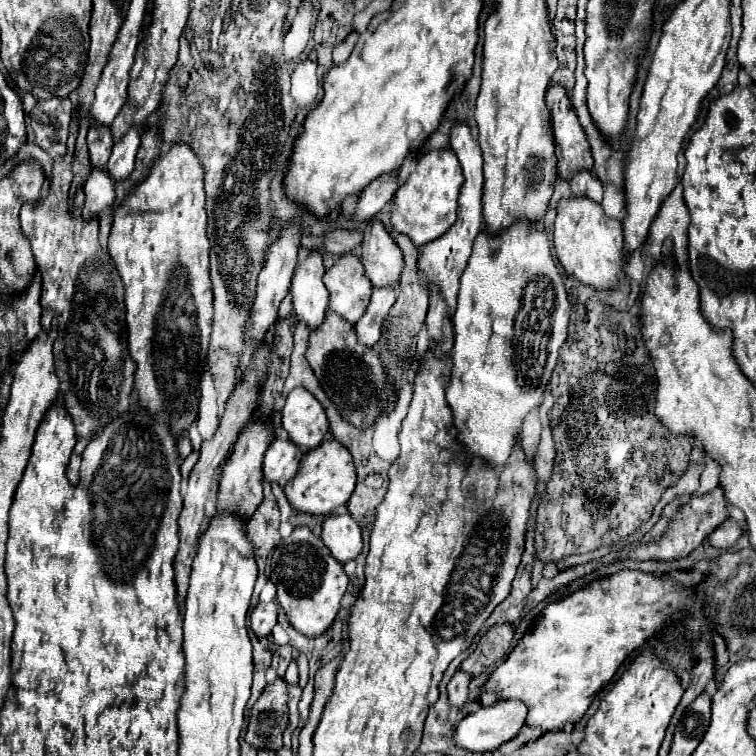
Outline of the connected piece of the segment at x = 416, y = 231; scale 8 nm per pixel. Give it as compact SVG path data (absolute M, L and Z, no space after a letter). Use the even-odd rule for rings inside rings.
M450 148L426 152L418 160L416 170L406 178L406 182L398 188L394 196L396 208L390 218L394 230L406 234L416 246L424 246L442 236L456 222L458 196L462 184L464 184L462 168L456 154Z

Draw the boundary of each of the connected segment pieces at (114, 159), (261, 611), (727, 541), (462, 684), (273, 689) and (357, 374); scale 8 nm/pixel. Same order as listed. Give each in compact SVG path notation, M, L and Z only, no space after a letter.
M138 130L128 132L128 136L124 136L118 144L114 144L110 160L106 164L106 172L110 174L110 178L114 182L126 180L132 174L138 146L140 146L140 132Z
M258 602L258 606L250 614L252 632L258 638L264 638L264 636L268 636L272 632L274 624L276 624L276 604L274 602L270 602L270 604Z
M724 520L706 540L714 548L730 548L736 544L740 534L742 534L742 528L734 520Z
M460 670L448 682L448 702L452 708L460 710L464 706L464 702L468 700L468 682L470 682L470 676L466 676Z
M278 678L266 684L262 696L254 702L246 742L260 748L278 750L282 746L282 732L288 726L288 684Z
M326 312L324 322L310 332L306 360L320 380L326 396L336 404L346 420L358 428L372 426L374 418L382 412L394 410L396 394L386 382L384 366L372 348L358 344L354 326L342 320L336 312Z

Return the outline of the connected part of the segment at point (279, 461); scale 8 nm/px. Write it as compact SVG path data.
M274 438L264 456L264 478L268 482L278 482L280 486L286 480L294 478L298 472L298 464L302 458L302 450L290 440Z

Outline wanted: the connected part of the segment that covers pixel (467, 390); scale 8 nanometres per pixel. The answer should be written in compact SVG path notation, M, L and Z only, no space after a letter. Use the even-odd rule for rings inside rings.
M516 222L498 234L478 234L468 266L460 276L458 308L452 318L452 370L446 388L446 402L458 430L456 438L470 458L480 456L494 466L506 464L526 414L542 406L544 390L558 360L558 350L568 334L568 318L570 302L552 256L552 242L540 232L540 224L530 226L526 222Z

